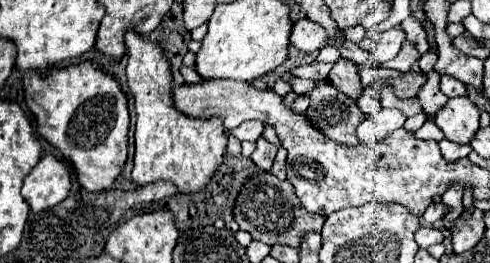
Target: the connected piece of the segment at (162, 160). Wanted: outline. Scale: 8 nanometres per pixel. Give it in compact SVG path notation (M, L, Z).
M129 31L125 35L125 45L127 45L127 55L129 55L129 65L127 65L127 81L131 95L135 99L135 113L137 113L137 123L135 123L135 167L133 167L133 181L139 185L147 185L157 179L171 181L179 187L179 193L191 193L203 189L211 177L217 173L223 153L227 147L227 135L223 129L221 119L199 119L199 117L189 117L177 111L173 105L173 75L171 75L171 65L161 51L159 43L153 43L145 37L139 37L135 31Z

